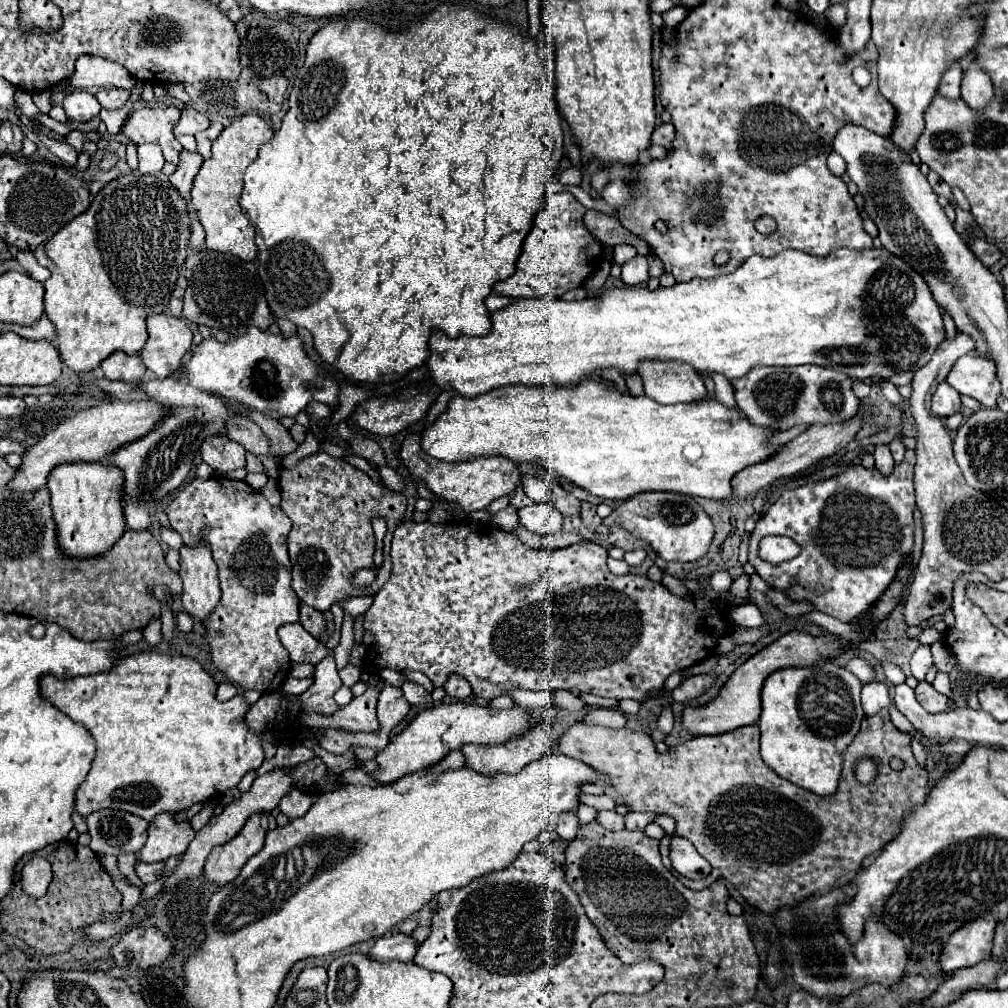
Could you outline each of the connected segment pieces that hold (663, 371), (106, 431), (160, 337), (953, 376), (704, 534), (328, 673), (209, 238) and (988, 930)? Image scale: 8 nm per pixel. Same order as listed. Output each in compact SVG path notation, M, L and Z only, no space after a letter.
M644 364L644 368L640 368L640 378L644 380L646 396L658 404L690 404L700 402L706 396L700 376L696 376L690 368L680 368L678 364L672 364L672 368L664 368L664 364Z
M106 402L88 410L78 412L74 418L64 420L56 430L46 434L34 446L30 446L22 454L22 464L16 468L16 476L8 482L8 490L12 492L38 492L46 486L50 472L60 464L74 462L98 462L110 450L120 448L126 442L132 442L144 434L148 434L156 422L164 416L164 408L156 402Z
M170 314L148 316L150 338L140 350L144 366L156 376L166 378L174 374L192 346L192 330L180 318Z
M962 356L952 366L950 374L946 376L946 382L962 396L972 396L980 400L986 408L996 408L996 398L1000 396L1000 382L994 376L996 376L996 364L992 364L992 360L980 358L980 356Z
M640 492L628 500L622 500L608 518L606 526L620 526L634 538L644 540L664 560L698 560L706 554L714 526L702 506L688 494L680 492Z
M340 630L334 632L334 636L326 642L326 646L330 648L330 656L328 660L322 660L314 672L314 684L302 694L298 696L298 700L302 702L302 712L320 712L320 714L332 714L338 704L332 700L332 694L342 686L336 664L334 664L334 656L332 650L340 640Z
M248 114L236 118L214 140L212 156L202 162L190 192L190 204L194 206L196 216L206 232L206 248L216 252L230 252L240 260L248 260L248 262L256 260L258 248L254 244L254 228L248 222L248 218L242 214L238 200L244 186L242 178L246 168L250 166L250 162L256 160L258 148L270 138L272 138L270 124L256 114Z
M992 914L984 916L984 920L972 920L968 928L960 928L954 932L940 952L938 964L942 972L954 972L956 968L968 968L978 964L980 960L988 958L992 952L992 938L994 938L996 920Z

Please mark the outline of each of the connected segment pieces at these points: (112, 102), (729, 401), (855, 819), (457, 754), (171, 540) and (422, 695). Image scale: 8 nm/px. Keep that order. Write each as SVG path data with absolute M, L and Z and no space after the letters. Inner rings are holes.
M110 88L110 90L100 90L96 94L98 102L102 108L106 110L116 110L116 108L124 108L124 104L130 98L130 90L122 90L122 88Z
M712 376L712 380L714 380L714 384L716 384L714 398L716 398L720 404L726 404L728 408L736 408L732 384L730 384L728 380L724 380L724 376Z
M880 710L874 716L864 716L860 732L854 736L854 740L844 752L840 784L836 794L832 796L816 796L814 792L780 778L770 766L764 764L758 748L758 738L758 726L750 724L718 736L694 736L688 742L670 748L668 754L658 754L650 734L646 732L634 732L626 728L614 730L606 726L594 726L588 722L576 722L560 736L558 750L566 756L582 760L584 764L590 764L600 774L604 772L606 776L610 776L614 790L624 798L624 804L630 812L662 812L670 814L676 820L674 834L667 834L659 841L663 865L672 871L672 874L676 872L669 859L672 836L690 840L698 854L712 864L710 874L700 881L678 876L678 880L686 887L700 891L710 886L714 880L726 880L744 898L744 902L762 910L768 916L774 916L782 906L794 908L800 900L808 898L810 894L832 890L840 876L856 872L866 856L878 852L882 844L894 838L900 830L900 820L904 812L924 802L928 774L918 766L912 754L912 736L900 732L892 724L886 710ZM862 756L872 756L880 760L878 778L868 786L858 784L854 778L854 764ZM892 758L900 758L904 762L904 768L892 770ZM770 864L778 864L780 870L770 870Z
M452 750L452 752L448 752L448 756L440 764L436 764L436 766L432 766L428 770L432 770L432 772L444 772L444 770L450 770L450 768L460 768L460 766L464 766L462 750Z
M162 528L162 540L168 544L168 548L174 548L174 550L182 548L182 538L180 538L180 534L176 530Z
M406 680L406 682L402 684L402 694L404 694L404 698L406 698L410 704L420 704L420 706L432 704L430 692L426 692L426 690L424 690L420 684L416 684L416 682Z

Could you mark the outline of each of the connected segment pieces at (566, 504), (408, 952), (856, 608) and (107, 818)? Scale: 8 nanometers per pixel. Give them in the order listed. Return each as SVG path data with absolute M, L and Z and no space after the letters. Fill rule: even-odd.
M554 476L550 478L550 484L552 484L550 502L552 502L564 516L580 516L580 500L574 498L570 492L566 492Z
M392 932L378 938L374 948L368 954L380 962L388 962L388 960L408 962L416 956L416 950L418 950L418 942L414 940L412 934Z
M906 450L906 456L894 470L886 476L876 468L864 468L860 464L852 464L840 474L820 480L808 482L794 490L784 492L766 514L758 520L752 538L750 538L750 564L756 572L766 578L774 588L786 592L792 600L810 600L820 612L834 616L842 622L852 622L866 614L880 596L894 582L898 570L904 566L904 560L910 556L914 546L914 464L916 452ZM764 536L788 536L802 550L796 558L786 560L782 564L770 564L758 556L758 546Z
M98 810L86 818L88 834L92 836L90 848L96 854L138 854L146 844L148 822L140 816L116 812L116 810Z

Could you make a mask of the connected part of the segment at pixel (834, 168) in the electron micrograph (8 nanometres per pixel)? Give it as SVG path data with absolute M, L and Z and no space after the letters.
M832 152L832 154L828 156L828 168L830 168L830 172L836 174L836 176L842 176L842 174L846 172L846 164L844 164L842 156L838 156L836 152Z

